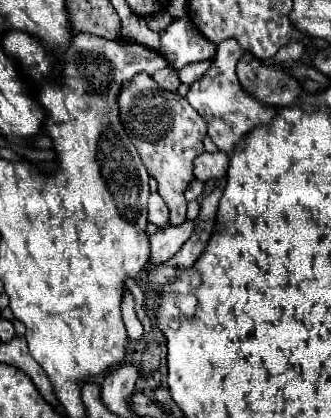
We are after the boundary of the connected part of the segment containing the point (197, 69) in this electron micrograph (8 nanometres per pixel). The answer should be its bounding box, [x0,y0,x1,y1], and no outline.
[179,60,211,84]

